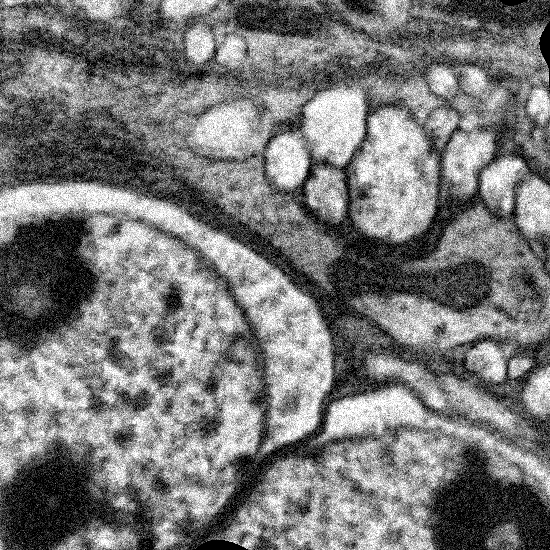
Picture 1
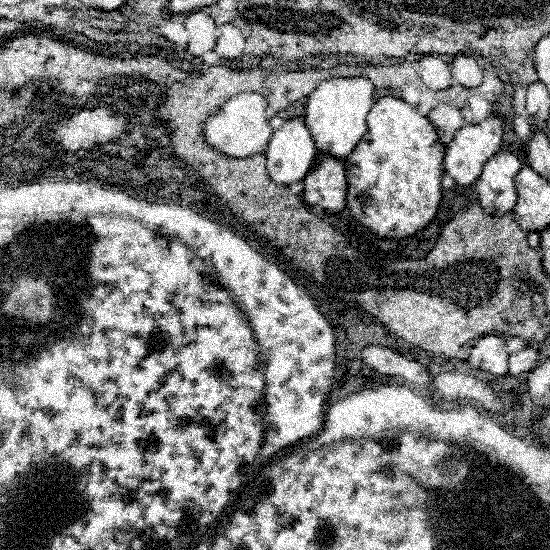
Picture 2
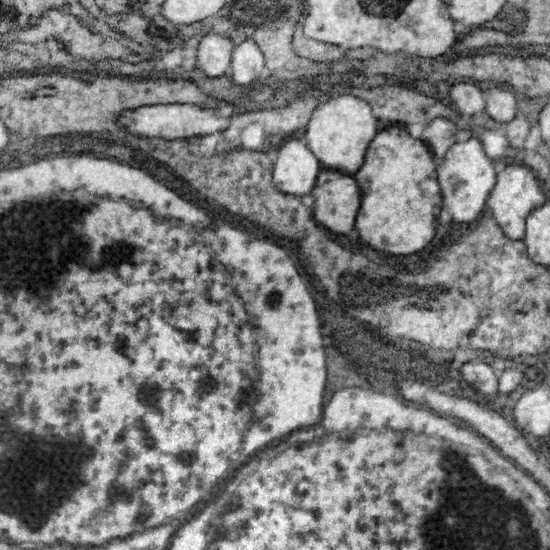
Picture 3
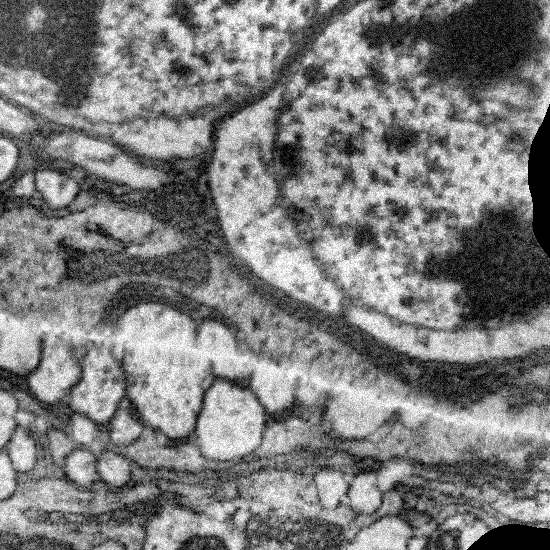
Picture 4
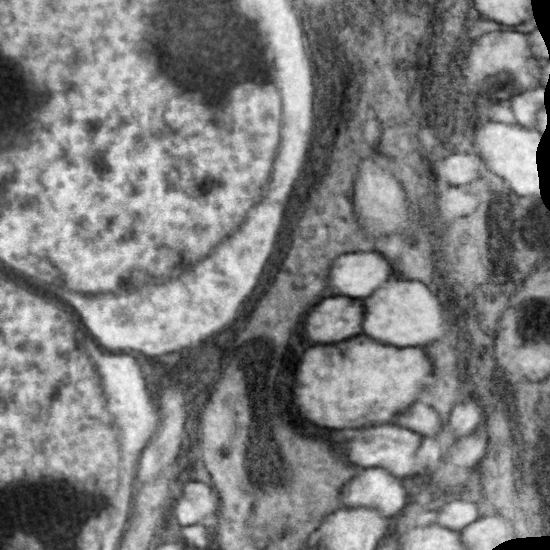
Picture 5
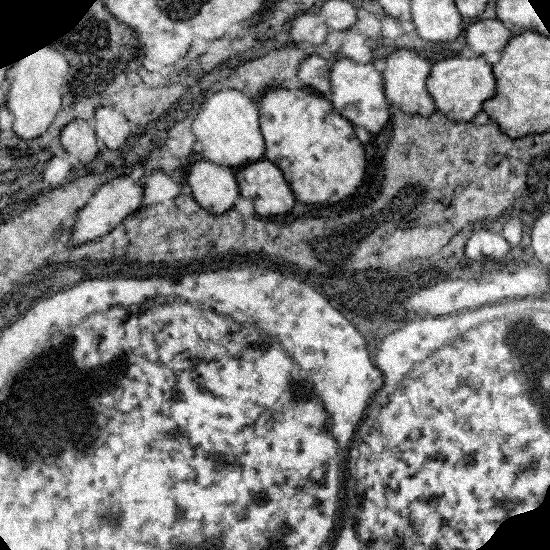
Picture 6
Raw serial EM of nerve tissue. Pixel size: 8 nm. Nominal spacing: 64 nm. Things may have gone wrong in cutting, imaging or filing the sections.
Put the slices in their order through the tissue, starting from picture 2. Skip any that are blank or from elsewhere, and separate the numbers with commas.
2, 1, 5, 4, 6, 3

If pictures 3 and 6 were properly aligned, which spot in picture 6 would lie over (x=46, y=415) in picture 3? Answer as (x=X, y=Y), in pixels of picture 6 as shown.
(x=159, y=534)

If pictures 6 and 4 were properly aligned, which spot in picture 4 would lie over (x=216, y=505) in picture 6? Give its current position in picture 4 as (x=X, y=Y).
(x=420, y=100)

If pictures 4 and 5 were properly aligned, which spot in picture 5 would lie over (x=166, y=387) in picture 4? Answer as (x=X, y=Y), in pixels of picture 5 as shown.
(x=373, y=381)

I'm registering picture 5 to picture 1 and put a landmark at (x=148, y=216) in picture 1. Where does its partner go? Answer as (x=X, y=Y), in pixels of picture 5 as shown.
(x=286, y=146)

